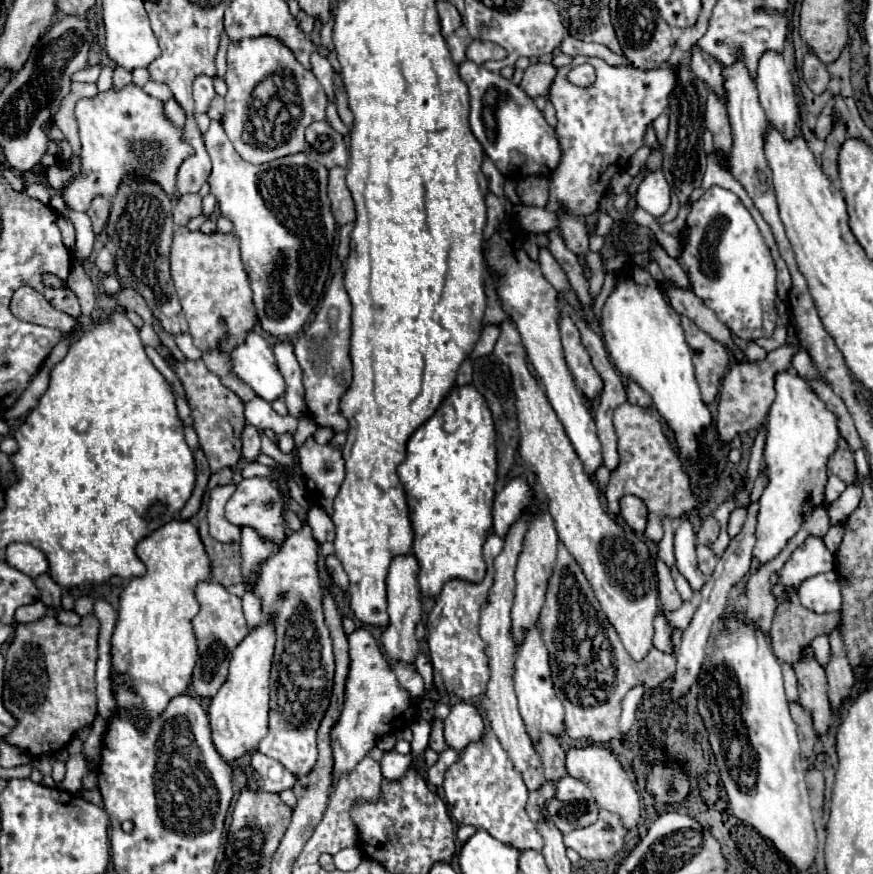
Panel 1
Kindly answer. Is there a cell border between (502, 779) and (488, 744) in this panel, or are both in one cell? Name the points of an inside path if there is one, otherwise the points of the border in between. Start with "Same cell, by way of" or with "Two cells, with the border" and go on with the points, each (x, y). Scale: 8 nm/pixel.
Same cell, by way of (500, 760)

